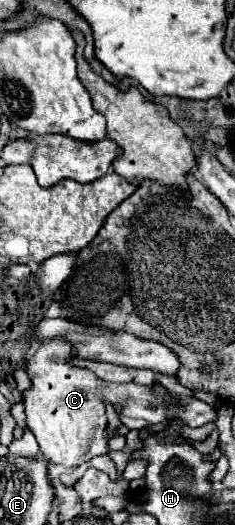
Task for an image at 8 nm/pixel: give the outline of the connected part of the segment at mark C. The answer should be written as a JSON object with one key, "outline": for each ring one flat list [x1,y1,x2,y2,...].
{"outline":[[65,337,53,339,37,339,35,345,29,345,25,369,31,379,31,387,23,391,27,427,33,431,43,457,57,465,81,465,95,455,105,455,110,448,106,429,108,426,105,407,107,403,121,407,121,415,137,417,149,421,153,425,163,423,167,417,175,415,183,419,189,427,203,427,205,423,213,423,217,417,217,409,199,401,185,399,173,395,183,403,183,409,167,409,163,397,153,395,151,387,137,383,109,383,99,379,93,371,79,367,73,363,77,359,75,347,65,341]]}

